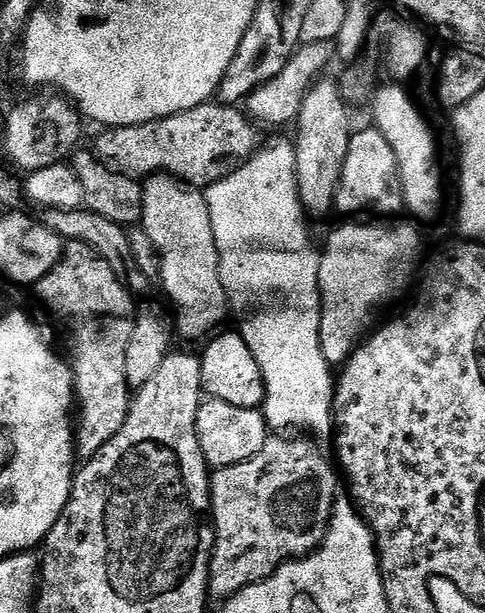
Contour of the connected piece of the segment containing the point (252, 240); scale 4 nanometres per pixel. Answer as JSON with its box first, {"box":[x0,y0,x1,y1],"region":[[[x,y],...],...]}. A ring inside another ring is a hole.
{"box":[207,141,334,439],"region":[[[288,141],[267,146],[257,150],[221,182],[207,187],[210,224],[220,253],[220,279],[231,313],[236,313],[240,321],[238,332],[262,372],[262,417],[267,429],[280,436],[287,435],[287,430],[296,430],[292,432],[331,439],[334,434],[334,374],[320,347],[321,251],[312,247],[312,238],[304,223],[306,215],[296,183],[295,145]]]}

